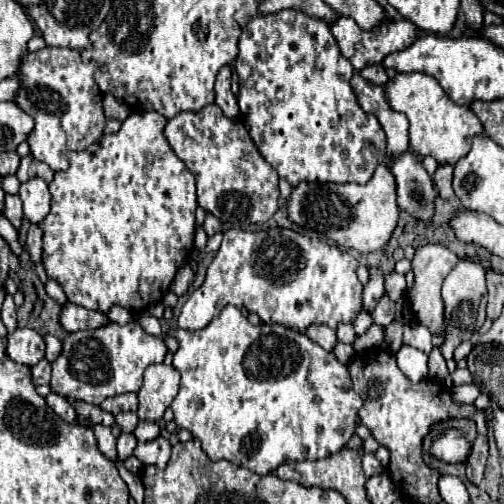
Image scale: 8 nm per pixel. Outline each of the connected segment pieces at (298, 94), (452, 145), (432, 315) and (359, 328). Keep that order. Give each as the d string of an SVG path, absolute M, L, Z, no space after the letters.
M297 10L255 16L243 28L239 38L239 56L235 62L239 74L239 108L259 154L293 188L301 182L355 182L367 184L375 168L385 160L385 132L373 114L363 112L349 84L353 76L351 62L339 52L339 46L323 20L315 20Z
M415 72L415 74L397 74L395 80L387 82L387 100L393 110L403 112L409 122L409 138L411 150L417 156L433 156L441 164L455 164L469 152L471 138L483 134L481 120L473 114L471 106L455 104L439 86L433 76Z
M423 246L415 252L413 258L413 274L415 274L415 284L411 288L411 292L407 294L409 298L409 308L411 314L417 322L421 322L423 326L427 326L431 332L441 334L441 326L443 326L443 300L441 300L441 284L445 280L445 276L451 272L451 268L455 266L457 256L445 248L445 246Z
M361 311L353 322L356 334L357 335L364 334L372 325L372 323L373 321L369 313Z

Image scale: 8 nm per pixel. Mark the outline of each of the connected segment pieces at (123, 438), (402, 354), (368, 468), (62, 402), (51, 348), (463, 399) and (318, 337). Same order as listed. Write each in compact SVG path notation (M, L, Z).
M123 432L119 434L119 438L117 438L117 452L119 452L121 460L129 458L133 454L135 446L137 446L137 438L133 434L123 434Z
M401 346L395 354L395 360L399 364L399 370L411 380L419 382L427 378L427 354L413 348L413 346Z
M363 454L363 472L365 472L367 478L371 478L375 474L383 474L385 468L379 464L375 454Z
M51 392L45 400L47 400L49 408L51 408L55 414L59 414L65 422L75 422L75 420L77 420L77 412L73 410L73 406L71 406L63 396Z
M47 334L47 336L45 336L45 344L47 344L47 354L45 354L45 358L47 358L49 362L55 362L57 356L59 356L59 352L61 352L61 340L55 338L55 336L51 336L51 334Z
M463 384L463 386L453 386L451 390L451 396L455 400L455 404L459 406L465 406L465 404L473 404L475 398L479 396L479 388L475 384Z
M309 326L307 332L305 332L313 342L317 342L323 350L331 352L335 348L335 344L339 342L337 340L337 332L333 328L327 328L327 326Z

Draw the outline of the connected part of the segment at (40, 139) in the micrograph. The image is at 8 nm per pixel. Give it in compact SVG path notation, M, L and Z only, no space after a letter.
M43 48L29 52L19 68L21 88L15 102L35 118L35 128L29 136L31 154L51 166L51 170L67 170L67 150L83 150L103 136L107 124L103 112L103 94L93 80L95 62L83 64L79 50Z

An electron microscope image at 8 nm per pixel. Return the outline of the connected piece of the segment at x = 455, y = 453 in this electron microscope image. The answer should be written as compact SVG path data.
M449 430L435 438L433 442L433 456L445 462L461 462L469 454L469 444L459 430Z

